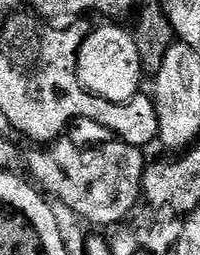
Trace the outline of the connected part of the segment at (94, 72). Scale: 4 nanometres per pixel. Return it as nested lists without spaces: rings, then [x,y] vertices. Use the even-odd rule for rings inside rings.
[[[123,25],[99,27],[88,34],[79,47],[79,83],[84,91],[110,103],[128,103],[140,94],[145,74],[134,44],[132,32]]]

